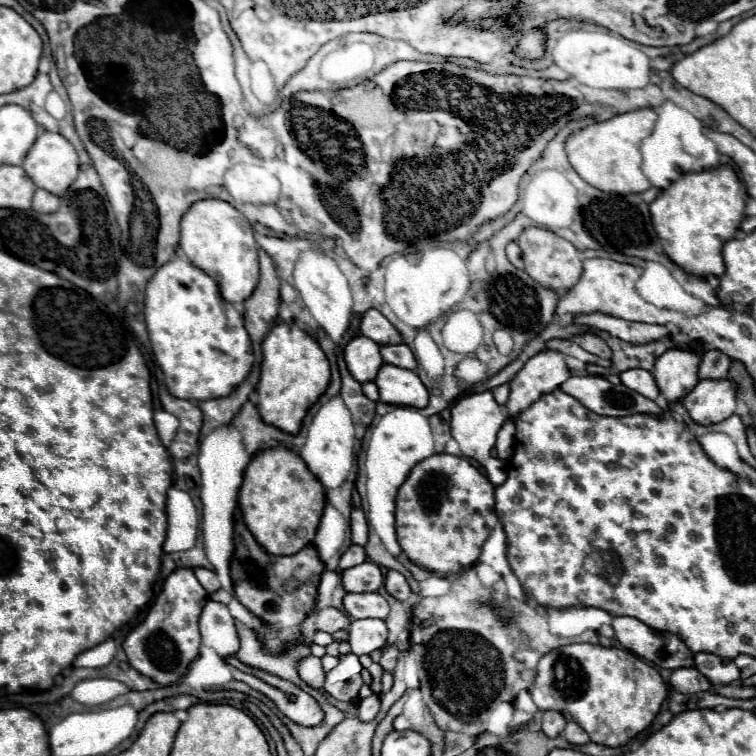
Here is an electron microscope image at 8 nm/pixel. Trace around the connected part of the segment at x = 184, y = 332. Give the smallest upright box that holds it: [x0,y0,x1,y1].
[144,255,254,401]

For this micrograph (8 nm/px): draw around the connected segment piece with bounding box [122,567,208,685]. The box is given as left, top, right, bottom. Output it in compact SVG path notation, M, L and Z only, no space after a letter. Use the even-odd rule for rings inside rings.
M188 567L174 569L166 577L162 591L154 599L146 619L140 625L136 625L122 643L130 665L160 685L170 685L176 683L180 677L184 677L188 665L198 657L200 649L198 619L206 601L208 593L198 583L194 571Z

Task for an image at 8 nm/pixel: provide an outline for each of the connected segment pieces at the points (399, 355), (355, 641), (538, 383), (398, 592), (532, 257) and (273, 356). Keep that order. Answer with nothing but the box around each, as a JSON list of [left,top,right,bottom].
[[380,343,418,369],[348,619,388,655],[506,351,572,417],[384,571,412,601],[518,227,582,293],[258,321,330,435]]

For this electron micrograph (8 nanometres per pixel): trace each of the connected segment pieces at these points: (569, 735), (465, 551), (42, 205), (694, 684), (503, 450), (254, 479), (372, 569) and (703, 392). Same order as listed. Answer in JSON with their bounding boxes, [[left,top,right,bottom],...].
[[562,721,590,745],[396,453,498,573],[32,189,60,213],[670,667,712,693],[496,419,514,461],[238,447,326,555],[342,561,382,593],[682,379,738,425]]

